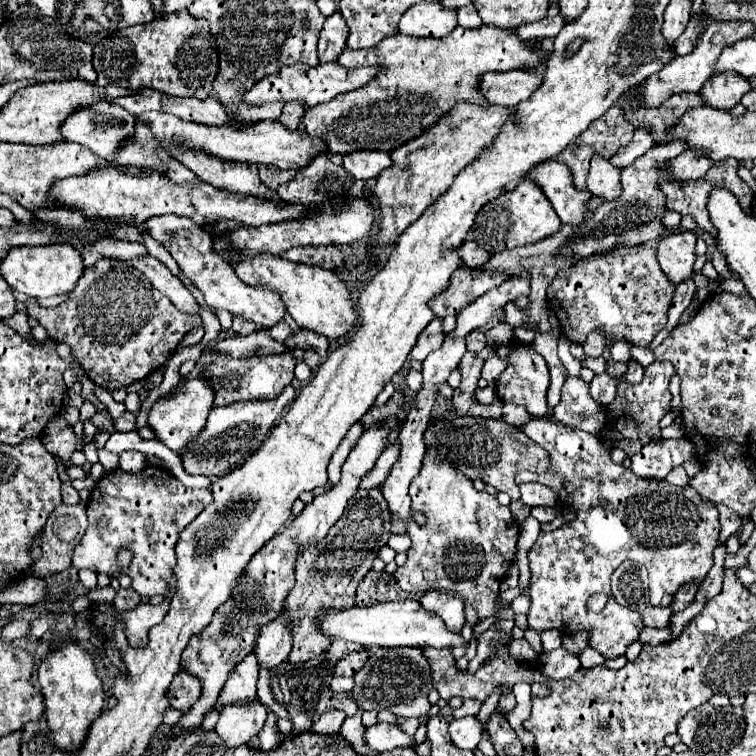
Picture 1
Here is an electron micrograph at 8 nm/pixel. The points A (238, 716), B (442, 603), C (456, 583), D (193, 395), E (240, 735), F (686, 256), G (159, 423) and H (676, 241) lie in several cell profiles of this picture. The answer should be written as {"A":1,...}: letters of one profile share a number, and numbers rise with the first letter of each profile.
{"A":1,"B":2,"C":3,"D":4,"E":1,"F":5,"G":4,"H":5}

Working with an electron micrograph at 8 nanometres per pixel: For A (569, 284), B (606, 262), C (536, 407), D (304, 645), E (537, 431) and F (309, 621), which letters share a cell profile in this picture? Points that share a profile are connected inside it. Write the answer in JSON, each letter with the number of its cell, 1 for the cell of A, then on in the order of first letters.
{"A":1,"B":1,"C":2,"D":3,"E":4,"F":3}

